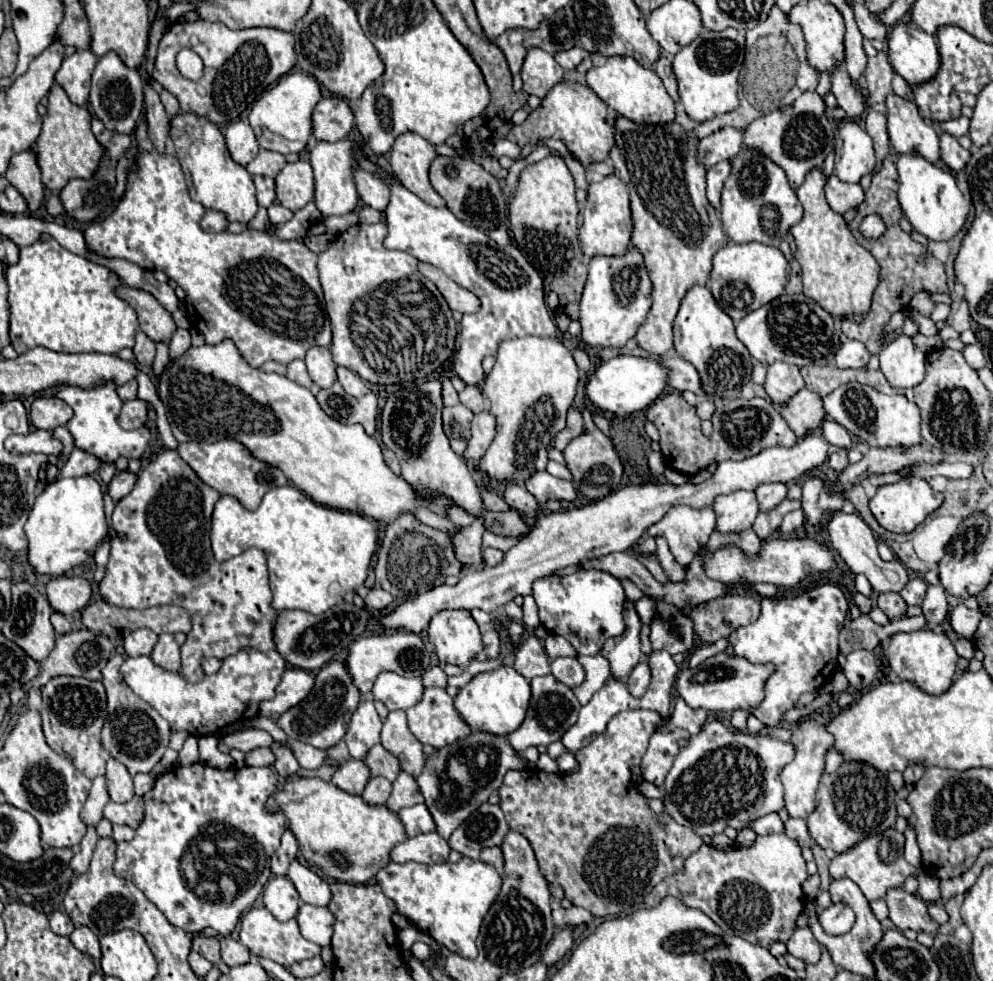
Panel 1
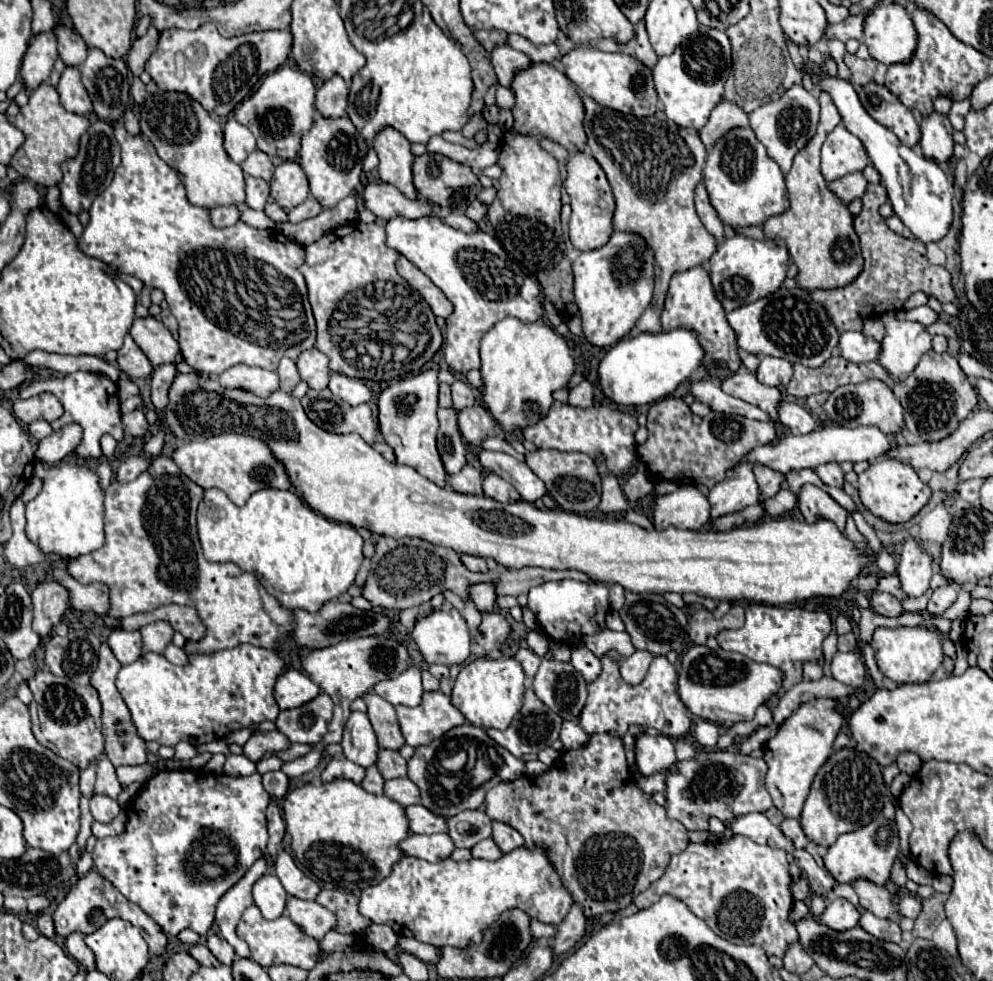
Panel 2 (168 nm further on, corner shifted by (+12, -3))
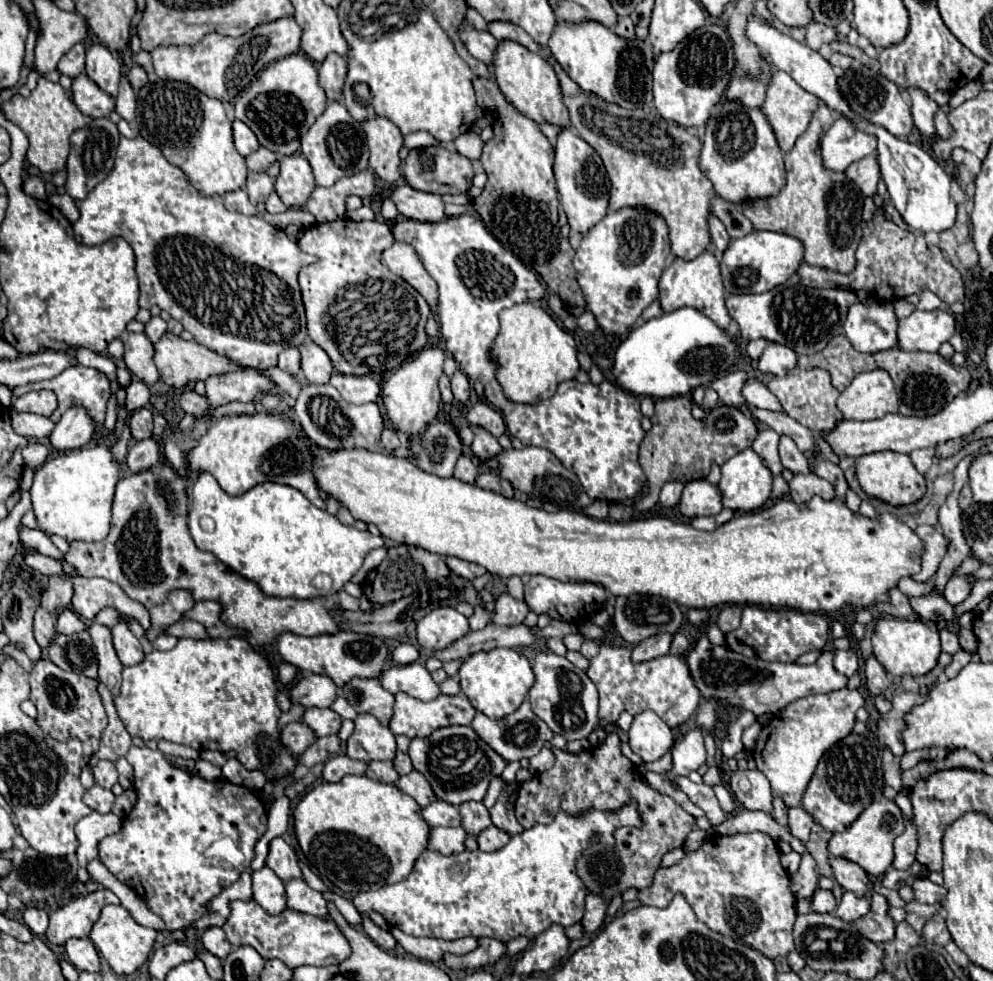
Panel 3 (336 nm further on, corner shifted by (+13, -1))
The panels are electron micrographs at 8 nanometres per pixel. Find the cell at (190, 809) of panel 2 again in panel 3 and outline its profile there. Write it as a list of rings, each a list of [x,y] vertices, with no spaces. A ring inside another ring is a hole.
[[[130,747],[126,753],[128,763],[134,767],[134,789],[136,789],[136,805],[126,815],[120,833],[106,837],[100,843],[98,857],[108,867],[108,871],[128,885],[144,899],[144,903],[164,919],[168,931],[188,929],[188,925],[204,913],[206,901],[216,897],[224,887],[232,885],[240,873],[250,867],[254,857],[254,845],[266,833],[266,809],[256,793],[248,787],[232,785],[228,781],[204,781],[202,777],[172,765],[172,761],[160,749],[148,747]],[[222,837],[230,837],[240,853],[238,859],[230,859],[224,855],[210,855],[212,845]]]

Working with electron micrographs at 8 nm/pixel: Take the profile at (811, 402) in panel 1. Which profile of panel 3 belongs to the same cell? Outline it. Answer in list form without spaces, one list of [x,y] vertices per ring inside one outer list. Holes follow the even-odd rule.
[[[734,371],[722,379],[716,379],[710,387],[718,393],[720,401],[726,405],[734,405],[734,407],[742,407],[746,401],[742,397],[742,385],[748,379],[748,373],[744,371]]]

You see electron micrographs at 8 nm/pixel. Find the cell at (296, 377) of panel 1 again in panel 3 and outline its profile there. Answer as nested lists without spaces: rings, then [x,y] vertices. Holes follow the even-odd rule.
[[[288,347],[280,353],[278,357],[278,367],[284,369],[286,373],[290,375],[298,375],[300,371],[300,353],[298,353],[298,347]]]

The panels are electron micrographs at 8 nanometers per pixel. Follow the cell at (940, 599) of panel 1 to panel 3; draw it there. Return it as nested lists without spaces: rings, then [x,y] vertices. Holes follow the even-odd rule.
[[[954,575],[954,577],[948,581],[946,589],[944,589],[946,601],[952,603],[952,605],[960,605],[960,603],[970,595],[972,583],[974,583],[974,581],[972,581],[972,575]]]

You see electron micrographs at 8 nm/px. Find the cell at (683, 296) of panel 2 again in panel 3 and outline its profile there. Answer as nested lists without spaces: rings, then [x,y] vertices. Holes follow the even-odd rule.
[[[712,251],[700,253],[696,259],[672,259],[672,263],[664,269],[660,277],[660,305],[664,311],[676,311],[680,307],[696,307],[704,315],[708,315],[718,327],[726,329],[730,323],[730,315],[724,305],[724,285],[720,277],[720,267]]]

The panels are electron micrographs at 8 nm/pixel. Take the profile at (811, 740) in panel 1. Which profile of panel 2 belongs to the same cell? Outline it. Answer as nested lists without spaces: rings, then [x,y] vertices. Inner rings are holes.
[[[815,699],[801,705],[787,721],[781,723],[777,735],[765,743],[765,761],[769,771],[765,775],[765,787],[773,799],[773,805],[785,817],[799,817],[803,803],[809,795],[815,773],[831,755],[831,745],[843,725],[843,715],[835,699]]]

